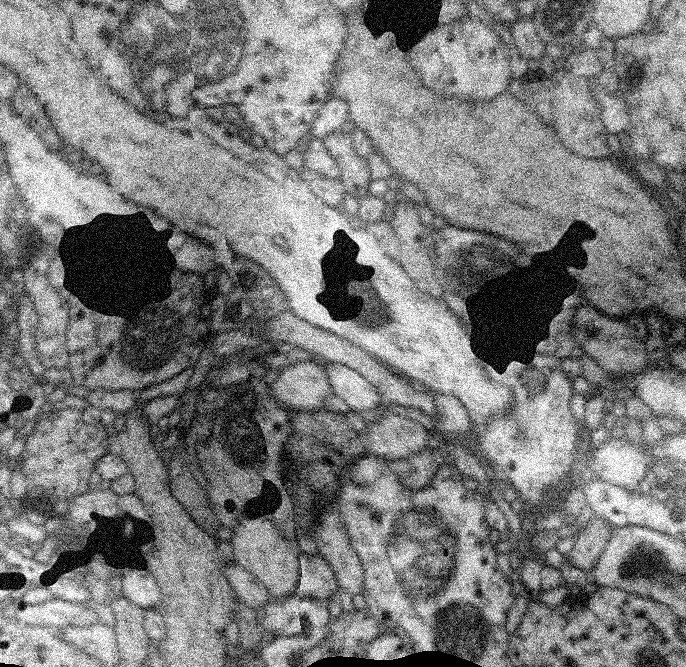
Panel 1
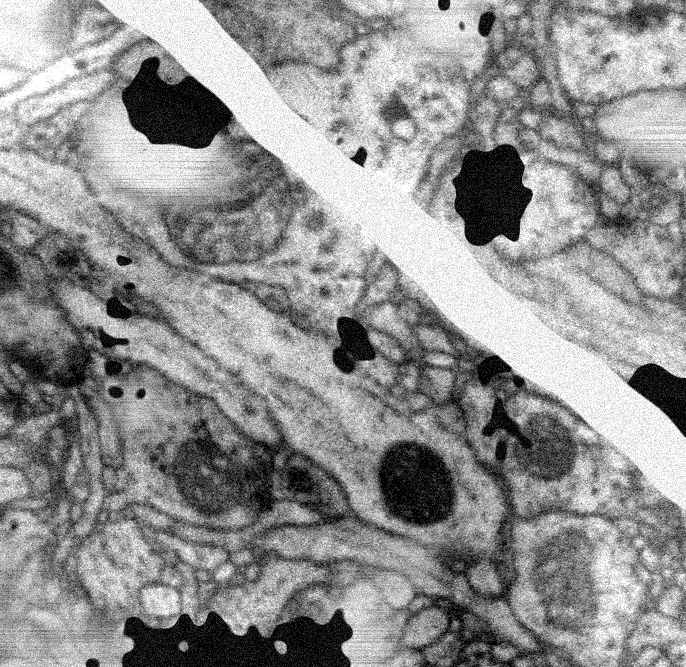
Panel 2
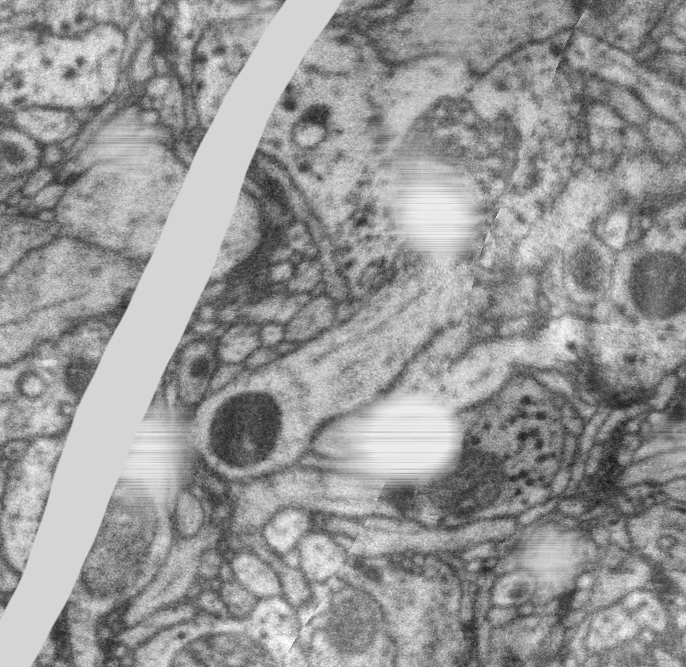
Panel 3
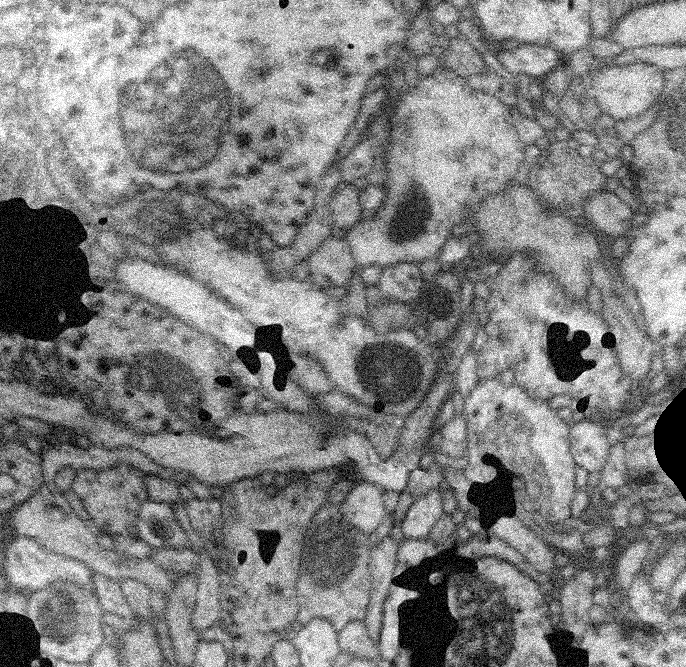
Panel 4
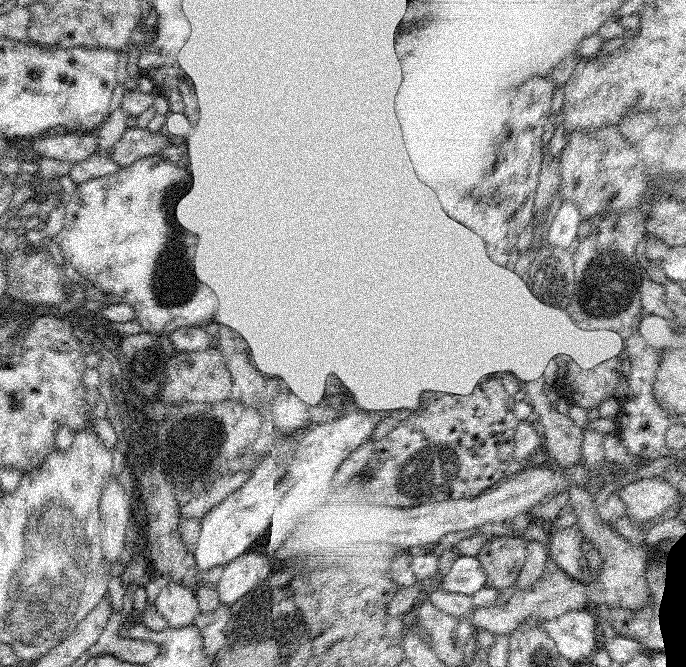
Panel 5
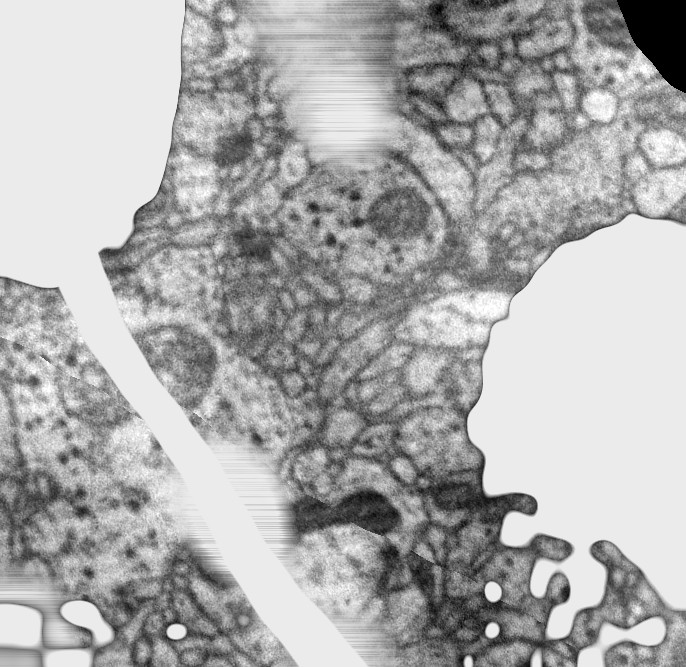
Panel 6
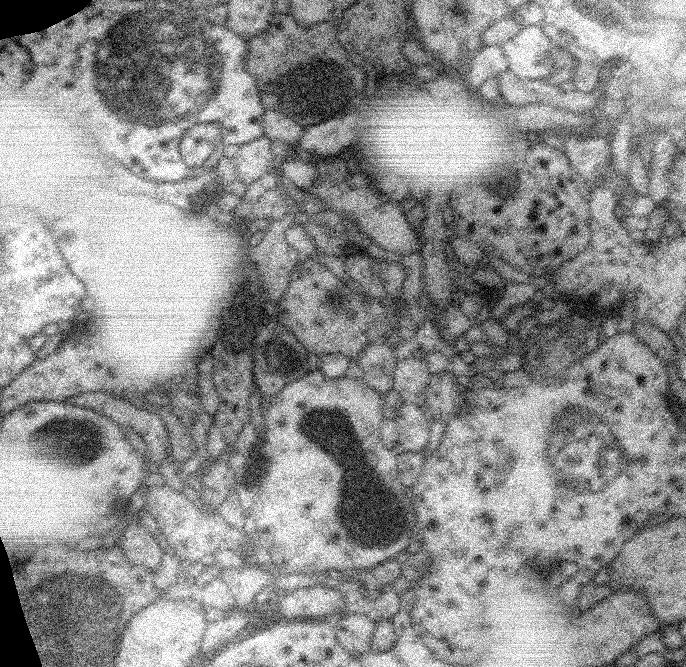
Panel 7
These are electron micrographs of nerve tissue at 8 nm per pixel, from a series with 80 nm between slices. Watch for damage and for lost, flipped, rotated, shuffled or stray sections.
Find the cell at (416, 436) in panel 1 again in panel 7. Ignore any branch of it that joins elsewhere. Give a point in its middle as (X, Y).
(253, 161)

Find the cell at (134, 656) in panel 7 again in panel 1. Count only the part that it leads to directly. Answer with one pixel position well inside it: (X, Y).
(621, 8)

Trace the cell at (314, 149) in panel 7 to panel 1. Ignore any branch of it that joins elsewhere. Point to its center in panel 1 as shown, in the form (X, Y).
(298, 388)

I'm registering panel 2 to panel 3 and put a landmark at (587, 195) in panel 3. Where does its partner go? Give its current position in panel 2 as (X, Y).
(60, 195)

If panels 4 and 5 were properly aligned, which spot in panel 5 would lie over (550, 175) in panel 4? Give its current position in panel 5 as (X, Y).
(30, 259)

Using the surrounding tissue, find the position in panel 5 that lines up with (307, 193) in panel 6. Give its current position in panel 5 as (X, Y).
(499, 417)

